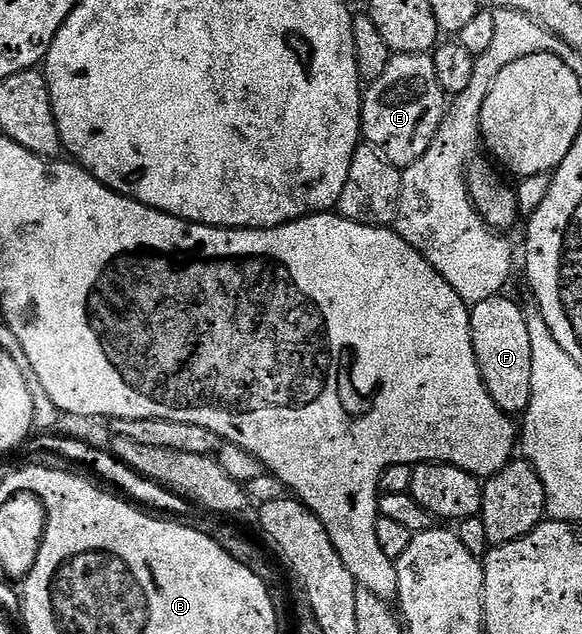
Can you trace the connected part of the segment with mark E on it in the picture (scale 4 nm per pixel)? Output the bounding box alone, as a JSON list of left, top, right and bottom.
[363,53,449,167]

